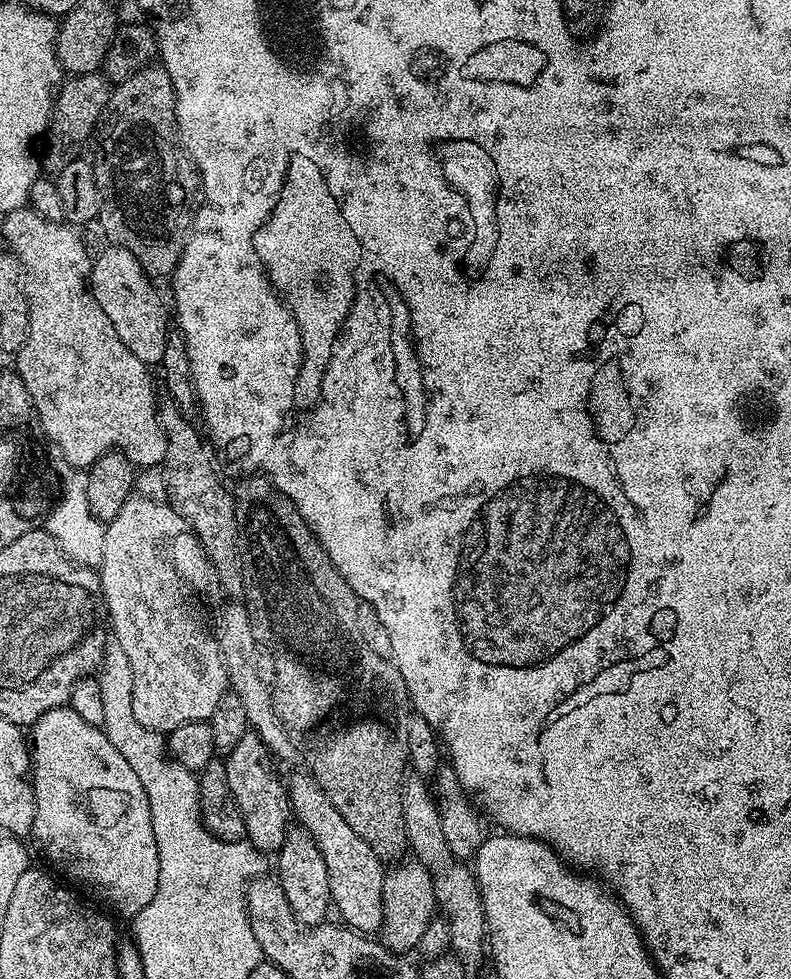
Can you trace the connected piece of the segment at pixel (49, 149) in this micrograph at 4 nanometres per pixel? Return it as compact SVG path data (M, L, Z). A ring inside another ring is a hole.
M87 72L81 76L69 75L61 83L56 102L52 106L52 117L48 120L46 139L42 144L42 164L49 173L59 172L62 166L81 159L83 150L91 141L95 131L96 123L100 121L102 110L108 101L110 85L100 72Z

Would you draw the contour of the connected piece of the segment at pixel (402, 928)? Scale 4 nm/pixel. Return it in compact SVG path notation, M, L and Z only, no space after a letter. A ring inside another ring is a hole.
M415 858L393 863L384 873L382 882L382 914L384 923L378 929L378 940L395 954L408 954L420 943L426 926L437 915L438 905L434 882L427 868Z

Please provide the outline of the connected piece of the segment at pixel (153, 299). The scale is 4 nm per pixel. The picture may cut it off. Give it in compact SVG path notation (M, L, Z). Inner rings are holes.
M112 244L100 253L95 253L90 264L88 287L92 296L102 306L106 318L110 318L110 326L114 326L118 338L122 338L122 346L134 354L144 364L159 365L166 354L166 342L170 331L170 312L164 309L164 300L155 288L153 277L148 276L138 266L138 258L130 254L122 246Z

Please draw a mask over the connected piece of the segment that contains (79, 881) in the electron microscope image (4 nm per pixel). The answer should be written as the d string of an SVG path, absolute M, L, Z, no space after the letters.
M71 706L46 710L46 714L42 714L42 718L38 718L36 723L31 725L30 751L32 754L32 785L36 799L32 836L40 843L45 858L53 864L51 867L65 881L73 880L73 882L68 882L75 885L81 893L89 892L93 896L93 898L91 897L93 901L101 900L101 902L96 902L117 908L125 918L138 915L146 906L150 906L150 898L154 898L158 888L158 842L154 838L154 826L150 822L150 802L146 798L146 790L142 790L142 782L138 782L138 774L134 774L134 770L130 770L130 762L126 762L126 758L122 758L122 754L118 754L118 750L114 750L114 745L106 738L103 727L86 722L86 718L80 717Z

